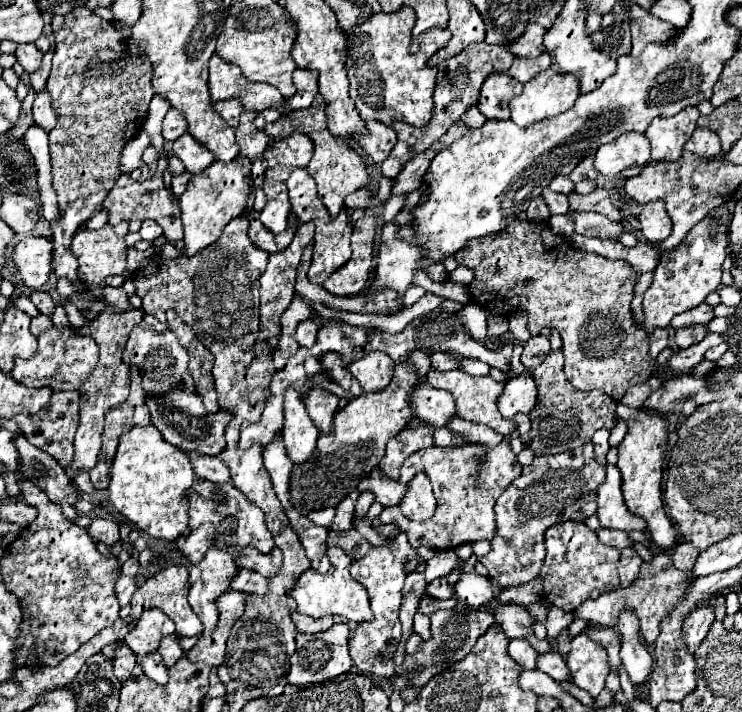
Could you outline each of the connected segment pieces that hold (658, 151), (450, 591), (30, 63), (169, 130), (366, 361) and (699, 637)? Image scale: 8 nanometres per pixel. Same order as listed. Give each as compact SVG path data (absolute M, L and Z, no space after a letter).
M688 106L676 116L654 118L646 130L646 138L652 146L654 162L674 162L682 156L684 144L696 128L700 112L696 106Z
M438 578L438 580L434 580L432 584L428 584L428 592L430 592L430 594L434 592L436 598L452 598L452 596L456 596L454 586L450 586L450 584L446 582L446 578Z
M18 44L18 48L16 48L14 54L16 54L18 62L22 64L22 68L24 68L28 74L32 74L32 72L36 72L36 70L40 68L42 52L40 52L34 44Z
M170 108L168 114L166 114L166 118L164 118L164 124L162 124L162 136L164 136L164 140L174 142L186 130L188 130L188 122L186 122L184 114L180 114L180 110L176 112L174 108Z
M368 352L362 360L350 366L350 372L366 394L384 390L384 386L388 386L388 382L392 380L394 360L384 352Z
M702 604L686 616L686 620L684 620L684 642L688 644L690 652L694 652L702 644L712 622L714 622L712 604Z

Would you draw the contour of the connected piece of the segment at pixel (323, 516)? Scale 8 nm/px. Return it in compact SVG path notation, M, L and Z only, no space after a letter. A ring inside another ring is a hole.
M324 508L324 510L316 510L316 512L308 512L308 518L318 526L328 528L330 522L334 520L334 514L336 514L334 508Z

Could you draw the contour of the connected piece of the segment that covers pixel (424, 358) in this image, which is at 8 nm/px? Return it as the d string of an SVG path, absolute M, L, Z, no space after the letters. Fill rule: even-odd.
M416 350L416 352L412 352L412 354L408 356L406 362L412 362L412 364L414 364L416 372L420 374L420 378L426 378L426 372L430 370L430 352L426 352L426 350Z

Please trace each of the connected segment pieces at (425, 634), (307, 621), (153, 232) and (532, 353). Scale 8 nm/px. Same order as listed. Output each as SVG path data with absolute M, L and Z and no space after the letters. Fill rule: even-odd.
M416 612L416 616L414 616L414 630L416 630L424 640L430 638L430 620L428 620L426 614Z
M294 614L292 616L296 628L304 634L318 634L318 632L324 632L330 628L330 618L320 618L320 620L314 620L310 616L302 616L302 614Z
M144 220L142 228L140 228L140 236L142 236L144 240L154 242L154 240L158 240L158 238L162 236L162 228L156 226L156 222L152 222L152 220Z
M532 336L526 346L524 346L524 352L522 352L522 364L528 368L528 370L534 370L540 362L544 362L546 354L550 352L550 342L546 336Z

